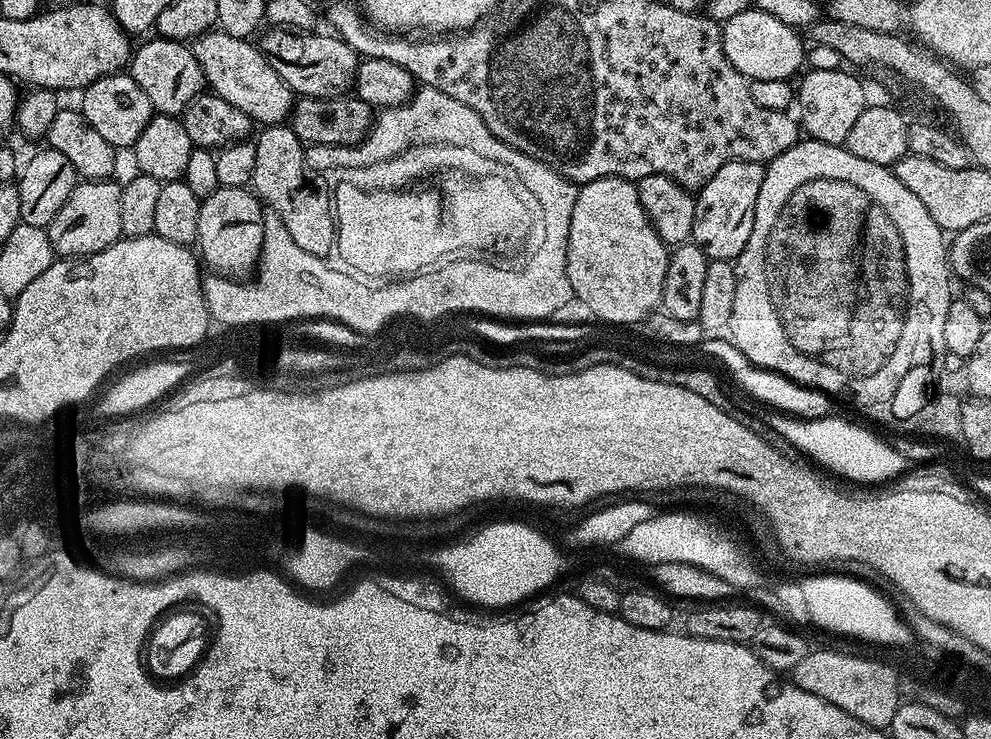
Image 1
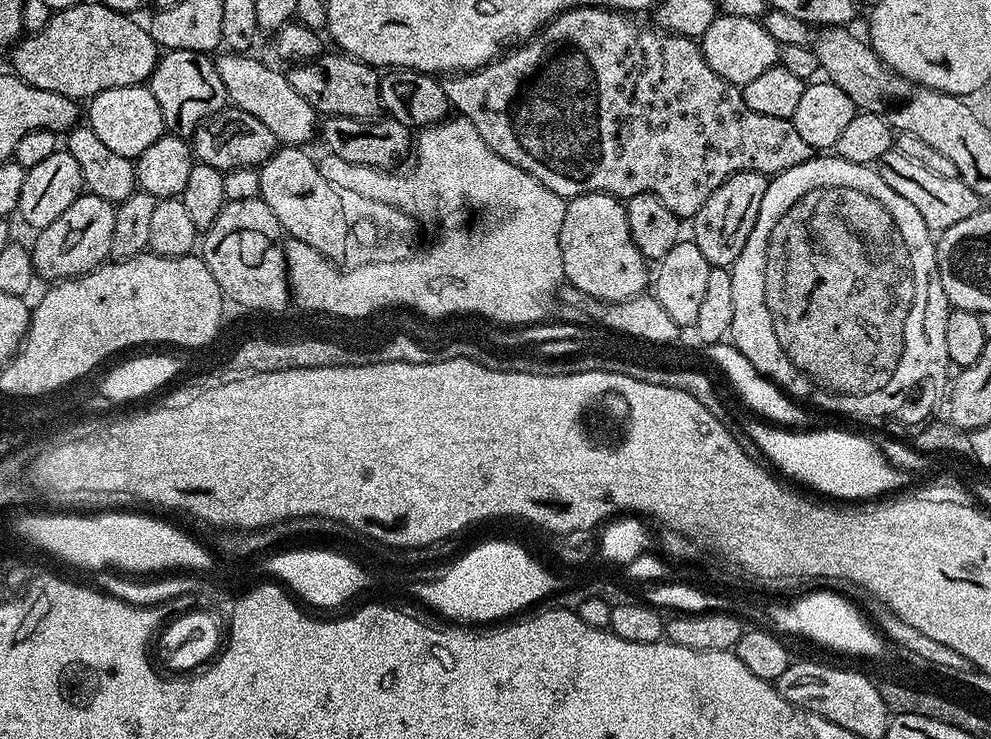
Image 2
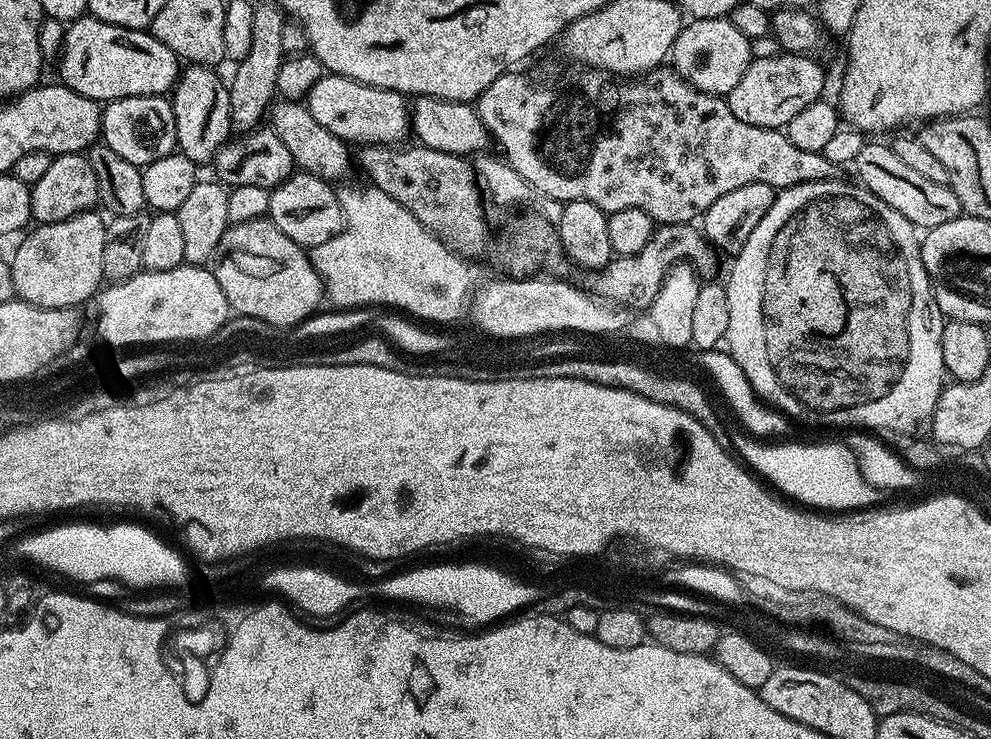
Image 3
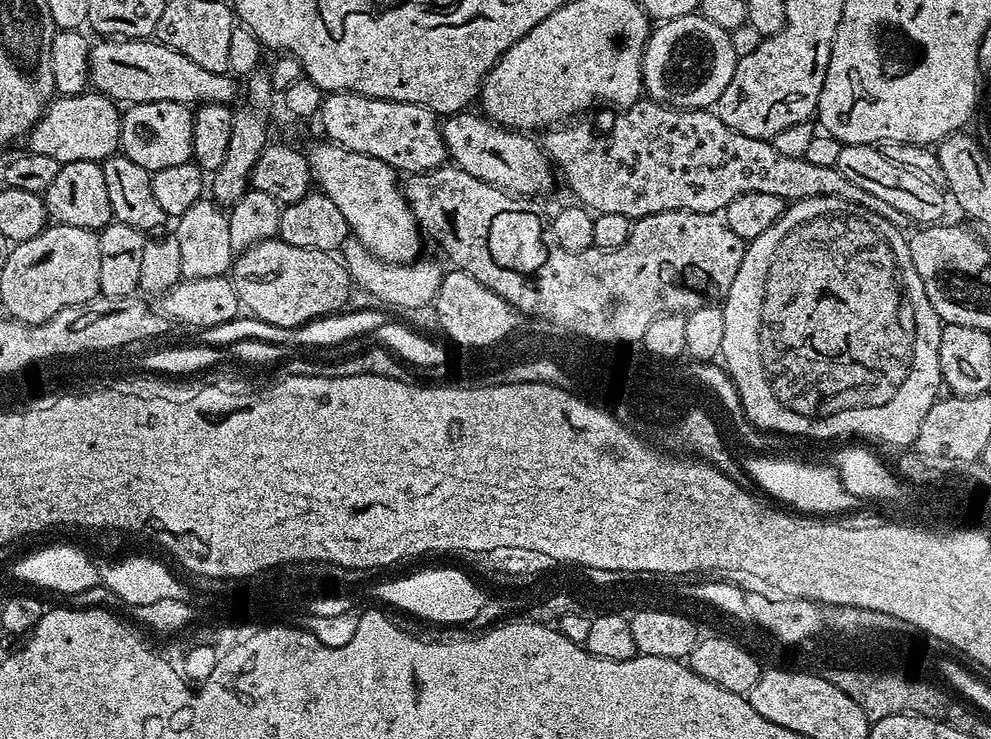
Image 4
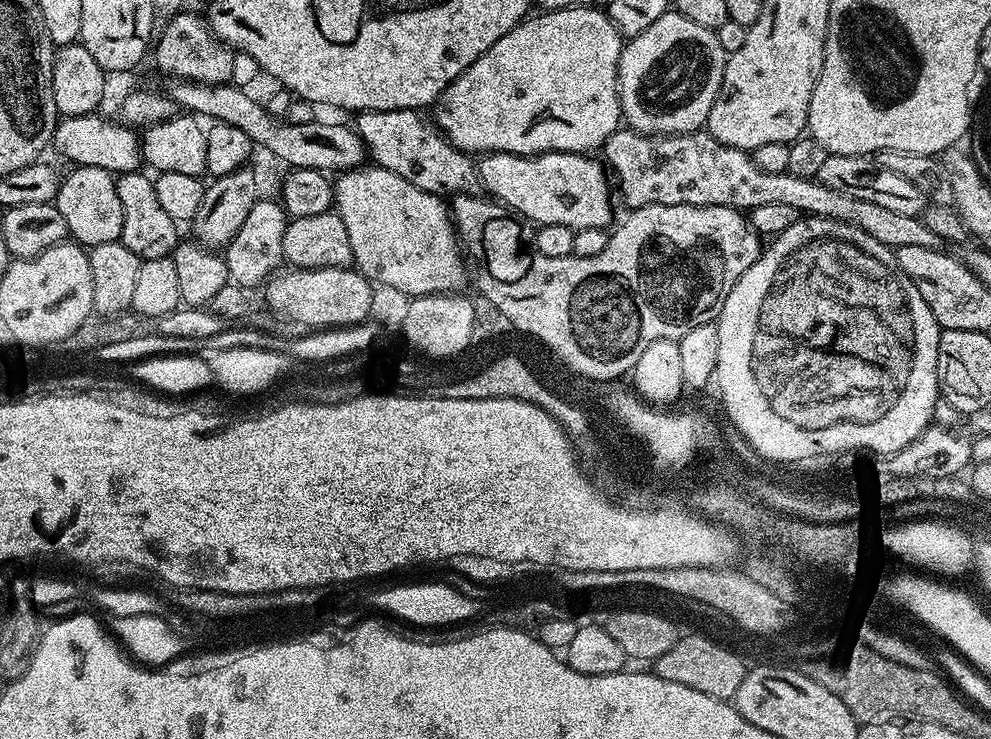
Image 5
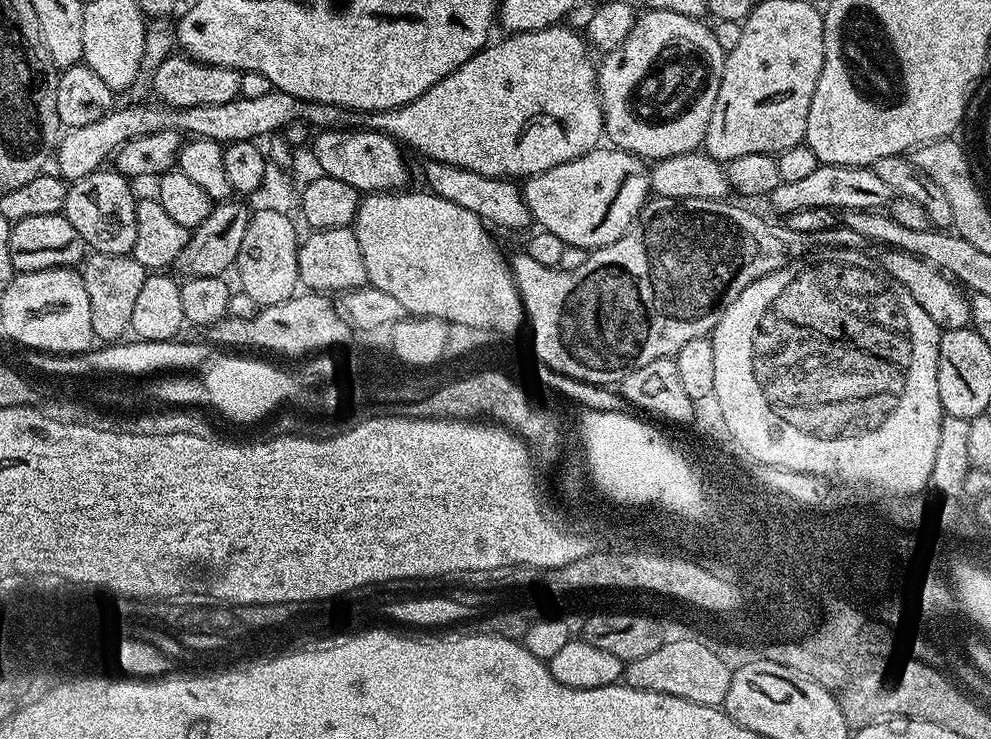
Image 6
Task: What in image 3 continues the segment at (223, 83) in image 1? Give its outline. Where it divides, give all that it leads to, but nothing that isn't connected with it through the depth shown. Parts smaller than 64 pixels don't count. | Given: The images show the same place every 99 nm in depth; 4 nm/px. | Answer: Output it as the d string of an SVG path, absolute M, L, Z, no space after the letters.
M277 99L270 108L270 127L282 138L282 146L290 150L293 165L299 171L309 172L329 182L340 182L345 179L348 167L353 167L354 160L345 141L338 139L326 126L321 126L310 114L307 103L298 100Z

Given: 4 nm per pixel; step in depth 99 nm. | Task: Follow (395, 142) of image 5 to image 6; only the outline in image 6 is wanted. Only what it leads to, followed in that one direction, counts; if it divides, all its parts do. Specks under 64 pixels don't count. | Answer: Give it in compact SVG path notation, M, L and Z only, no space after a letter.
M428 160L425 163L424 180L427 191L433 196L441 196L465 210L470 210L485 225L496 228L509 228L512 232L520 232L523 228L531 229L534 221L530 206L524 200L524 194L519 183L499 176L478 174L474 170L466 170L458 166L450 166L446 162Z

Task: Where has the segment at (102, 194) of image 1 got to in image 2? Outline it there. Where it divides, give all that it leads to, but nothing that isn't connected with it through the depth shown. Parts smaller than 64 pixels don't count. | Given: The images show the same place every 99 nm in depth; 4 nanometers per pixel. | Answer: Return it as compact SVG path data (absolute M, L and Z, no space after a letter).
M91 194L80 195L74 206L65 210L62 218L54 218L50 226L35 233L36 241L30 244L35 275L47 282L55 282L83 276L100 267L112 254L110 237L114 235L115 213L116 209L109 200Z

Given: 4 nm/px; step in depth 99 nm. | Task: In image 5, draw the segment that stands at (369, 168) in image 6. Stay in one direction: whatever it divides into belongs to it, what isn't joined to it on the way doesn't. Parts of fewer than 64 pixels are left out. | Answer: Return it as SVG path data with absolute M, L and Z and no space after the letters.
M181 80L170 92L172 101L181 109L197 117L209 116L209 121L229 124L242 130L253 145L269 147L289 169L313 168L325 174L343 174L352 168L361 167L366 160L366 149L355 127L344 124L323 124L320 118L311 120L306 126L274 122L265 105L254 97L247 96L245 89L227 84L196 84L192 80Z

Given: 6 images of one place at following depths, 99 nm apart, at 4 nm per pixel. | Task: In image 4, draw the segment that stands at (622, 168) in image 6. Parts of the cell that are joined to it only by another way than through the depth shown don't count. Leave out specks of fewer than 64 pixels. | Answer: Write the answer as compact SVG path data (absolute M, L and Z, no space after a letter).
M457 112L442 124L448 160L455 167L517 198L540 196L551 190L554 165L537 141L535 144L525 133L502 128L483 115L474 116L471 112Z

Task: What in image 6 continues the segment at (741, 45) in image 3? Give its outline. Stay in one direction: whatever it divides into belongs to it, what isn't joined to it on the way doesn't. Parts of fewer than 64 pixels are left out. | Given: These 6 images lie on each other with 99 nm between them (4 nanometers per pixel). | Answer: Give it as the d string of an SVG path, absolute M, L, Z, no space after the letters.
M670 10L645 11L630 30L626 42L622 42L622 46L618 46L613 52L607 53L601 59L604 61L599 61L598 64L596 87L600 89L600 105L604 111L604 136L607 139L612 139L609 141L615 147L622 149L624 152L631 152L633 156L641 157L648 162L665 160L678 154L697 151L703 145L704 135L710 122L710 114L714 110L714 102L718 98L718 86L722 82L722 66L724 65L725 55L726 53L721 46L718 46L713 29L704 20L686 18L686 14L674 14Z

